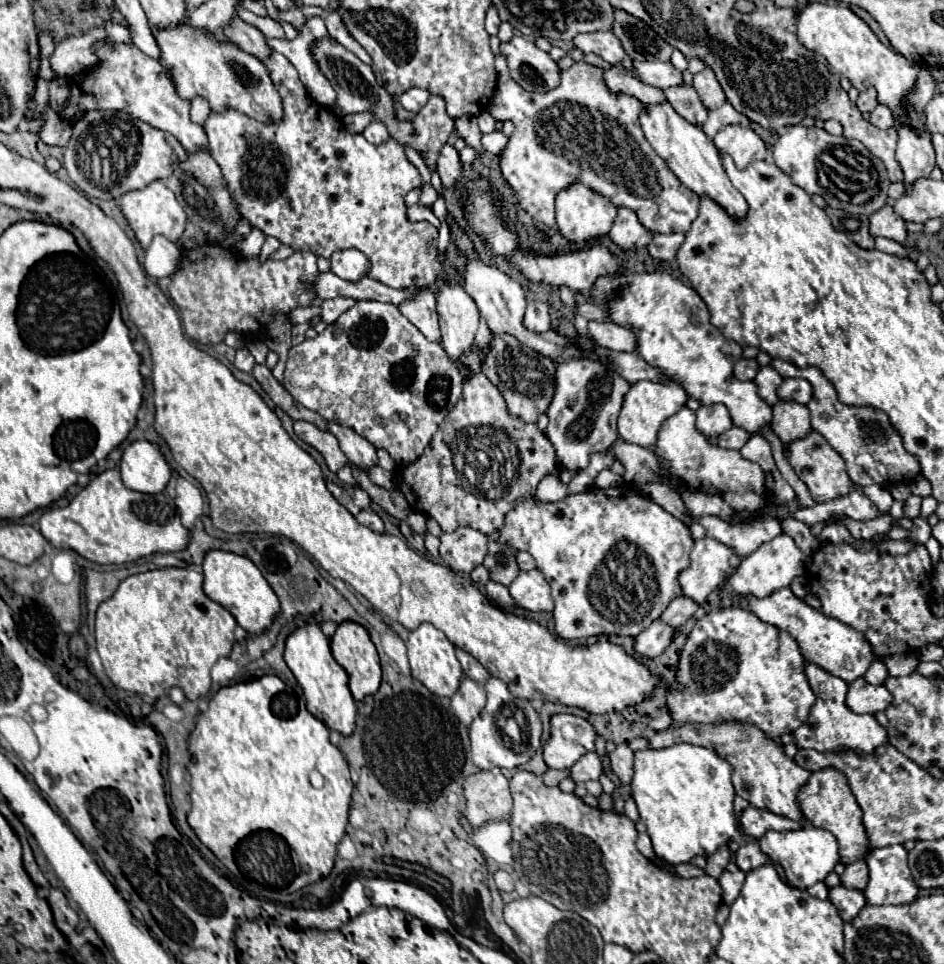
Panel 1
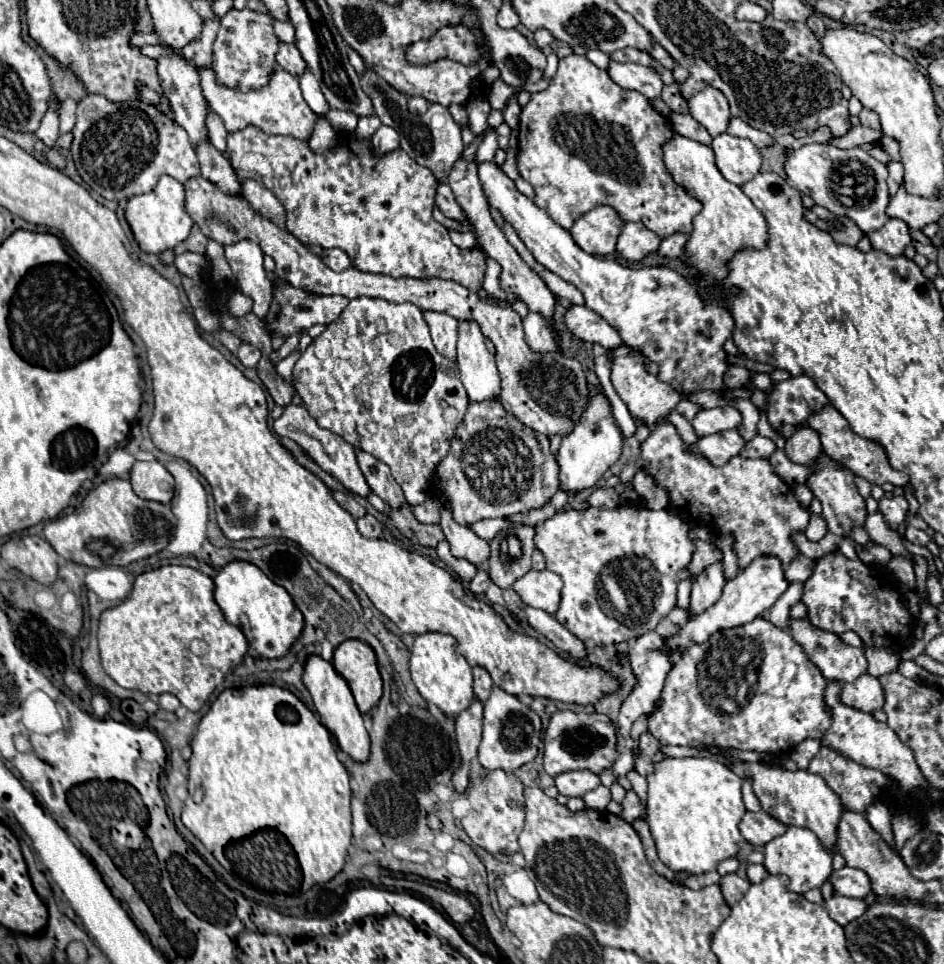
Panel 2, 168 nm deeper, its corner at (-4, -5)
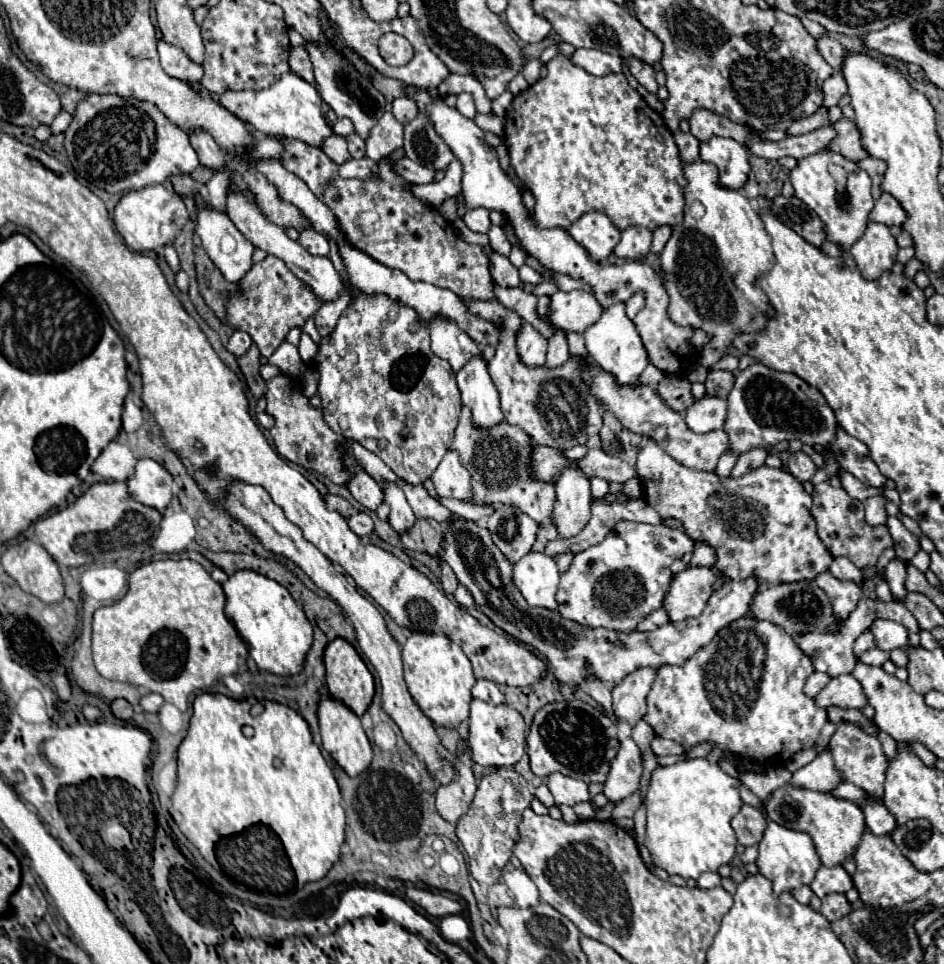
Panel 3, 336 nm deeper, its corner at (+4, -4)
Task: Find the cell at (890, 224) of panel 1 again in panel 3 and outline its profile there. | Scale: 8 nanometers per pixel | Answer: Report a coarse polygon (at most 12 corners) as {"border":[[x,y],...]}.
{"border":[[868,223],[850,249],[864,279],[896,263],[898,245],[882,223]]}

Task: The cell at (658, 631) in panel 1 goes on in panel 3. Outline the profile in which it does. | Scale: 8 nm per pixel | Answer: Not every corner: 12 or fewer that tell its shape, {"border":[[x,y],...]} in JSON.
{"border":[[642,667],[614,685],[614,713],[632,727],[646,715],[656,671]]}

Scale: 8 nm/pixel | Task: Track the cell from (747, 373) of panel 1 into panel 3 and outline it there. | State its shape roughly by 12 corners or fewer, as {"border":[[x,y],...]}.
{"border":[[710,371],[706,395],[726,399],[734,387],[730,371]]}

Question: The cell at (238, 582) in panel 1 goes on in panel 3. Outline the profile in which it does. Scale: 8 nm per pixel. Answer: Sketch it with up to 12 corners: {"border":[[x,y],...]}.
{"border":[[254,571],[222,587],[258,669],[304,671],[312,627],[280,583]]}

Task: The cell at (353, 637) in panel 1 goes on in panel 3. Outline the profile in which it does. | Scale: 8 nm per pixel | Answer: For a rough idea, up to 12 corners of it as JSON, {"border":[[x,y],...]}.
{"border":[[334,639],[324,651],[332,699],[358,717],[374,697],[374,677],[356,649]]}

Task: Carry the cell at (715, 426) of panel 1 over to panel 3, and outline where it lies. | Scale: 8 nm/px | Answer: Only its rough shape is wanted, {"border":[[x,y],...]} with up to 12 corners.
{"border":[[718,397],[694,401],[686,425],[696,433],[720,429],[726,401]]}

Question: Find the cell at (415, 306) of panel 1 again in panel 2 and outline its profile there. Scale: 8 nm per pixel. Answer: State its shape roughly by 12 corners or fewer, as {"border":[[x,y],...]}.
{"border":[[424,312],[436,350],[456,360],[458,320],[446,312]]}

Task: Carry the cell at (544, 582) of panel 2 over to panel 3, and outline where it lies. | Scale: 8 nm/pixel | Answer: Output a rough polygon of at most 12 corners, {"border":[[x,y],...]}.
{"border":[[530,551],[514,583],[530,605],[558,609],[554,557]]}

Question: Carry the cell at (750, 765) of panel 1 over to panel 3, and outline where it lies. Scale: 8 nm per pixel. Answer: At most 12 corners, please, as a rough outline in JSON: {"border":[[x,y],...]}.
{"border":[[792,783],[768,817],[808,833],[826,867],[842,865],[866,831],[856,803]]}

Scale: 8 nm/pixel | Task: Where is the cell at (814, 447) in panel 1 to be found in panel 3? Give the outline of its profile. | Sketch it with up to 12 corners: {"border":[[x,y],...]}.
{"border":[[814,485],[812,515],[834,557],[858,569],[894,545],[842,487]]}

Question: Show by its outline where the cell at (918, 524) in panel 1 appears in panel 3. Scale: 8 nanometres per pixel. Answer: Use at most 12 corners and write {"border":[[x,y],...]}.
{"border":[[898,517],[886,527],[894,539],[896,559],[910,561],[918,551],[918,537]]}

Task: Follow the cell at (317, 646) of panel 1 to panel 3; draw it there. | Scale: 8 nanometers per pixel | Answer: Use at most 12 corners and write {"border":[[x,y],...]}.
{"border":[[340,701],[318,703],[324,749],[350,775],[372,761],[360,719]]}

